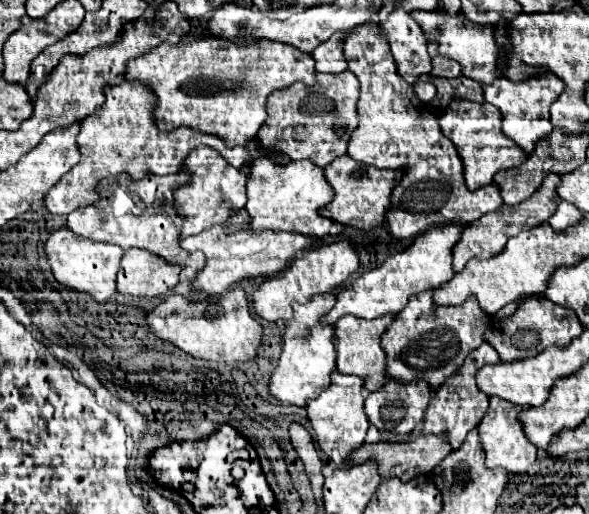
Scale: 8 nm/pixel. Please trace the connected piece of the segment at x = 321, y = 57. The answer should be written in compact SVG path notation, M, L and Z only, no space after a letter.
M335 32L329 40L321 42L313 50L313 60L315 60L315 70L317 72L331 72L339 74L347 70L347 60L343 56L343 44L351 36L351 32Z

